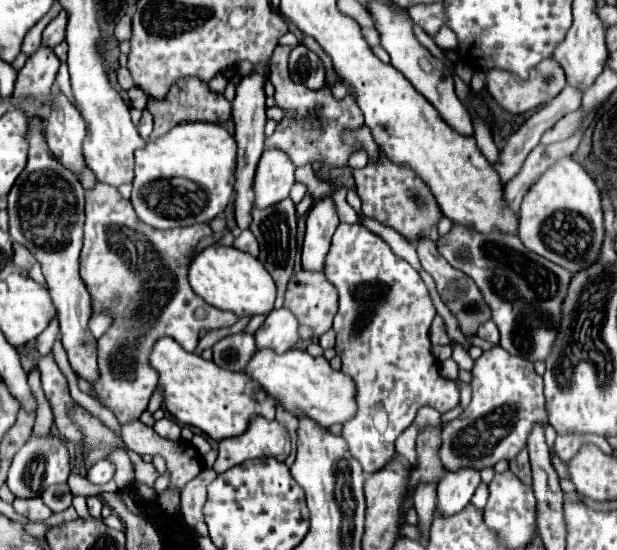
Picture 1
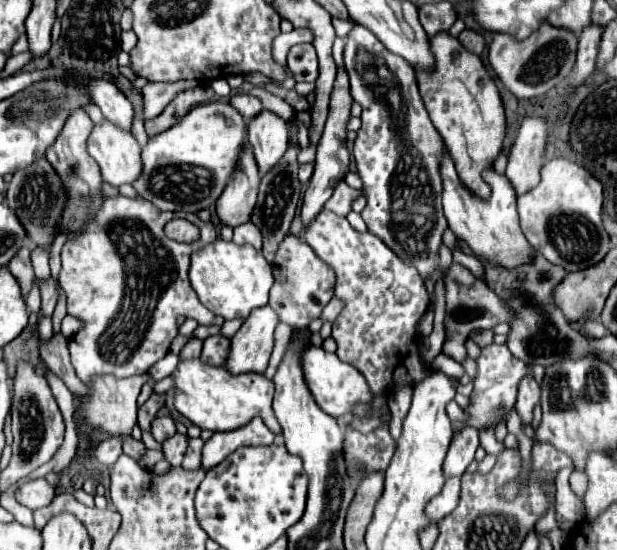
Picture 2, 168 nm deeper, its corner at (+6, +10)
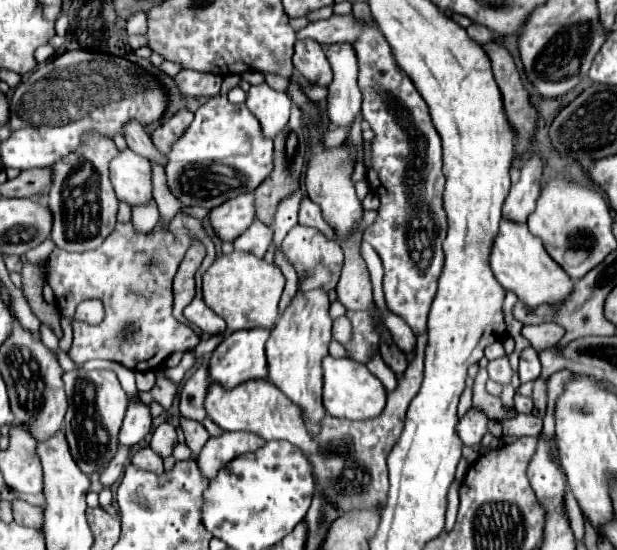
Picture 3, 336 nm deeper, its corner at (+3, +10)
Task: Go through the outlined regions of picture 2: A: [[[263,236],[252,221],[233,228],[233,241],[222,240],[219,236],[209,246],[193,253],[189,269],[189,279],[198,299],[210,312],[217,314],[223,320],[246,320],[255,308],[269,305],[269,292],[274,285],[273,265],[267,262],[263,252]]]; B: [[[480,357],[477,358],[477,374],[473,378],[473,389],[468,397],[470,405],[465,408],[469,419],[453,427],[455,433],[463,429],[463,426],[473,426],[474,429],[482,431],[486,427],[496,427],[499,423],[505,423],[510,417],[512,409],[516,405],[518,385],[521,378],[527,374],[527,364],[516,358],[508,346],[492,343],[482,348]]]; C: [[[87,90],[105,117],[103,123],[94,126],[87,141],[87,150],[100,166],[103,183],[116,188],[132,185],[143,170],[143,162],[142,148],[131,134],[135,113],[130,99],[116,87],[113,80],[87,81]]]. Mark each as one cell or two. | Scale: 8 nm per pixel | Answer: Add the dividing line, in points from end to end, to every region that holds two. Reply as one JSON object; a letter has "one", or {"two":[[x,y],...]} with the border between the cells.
{"A":{"two":[[232,241],[238,245],[251,245],[261,251]]},"B":"one","C":{"two":[[105,119],[118,126],[130,132]]}}

